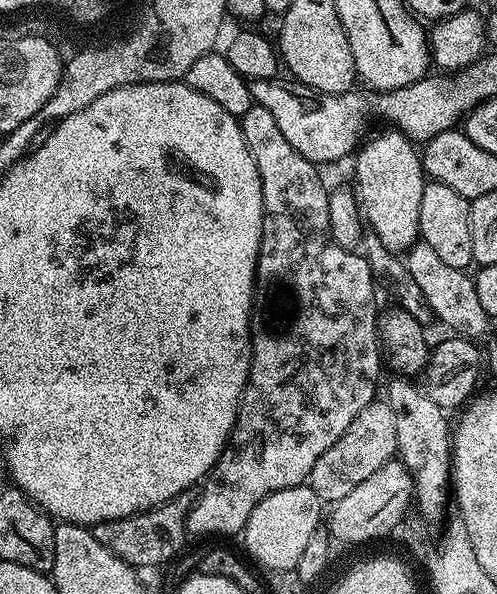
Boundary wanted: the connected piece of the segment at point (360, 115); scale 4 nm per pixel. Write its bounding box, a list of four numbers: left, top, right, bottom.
[250,79,371,167]

